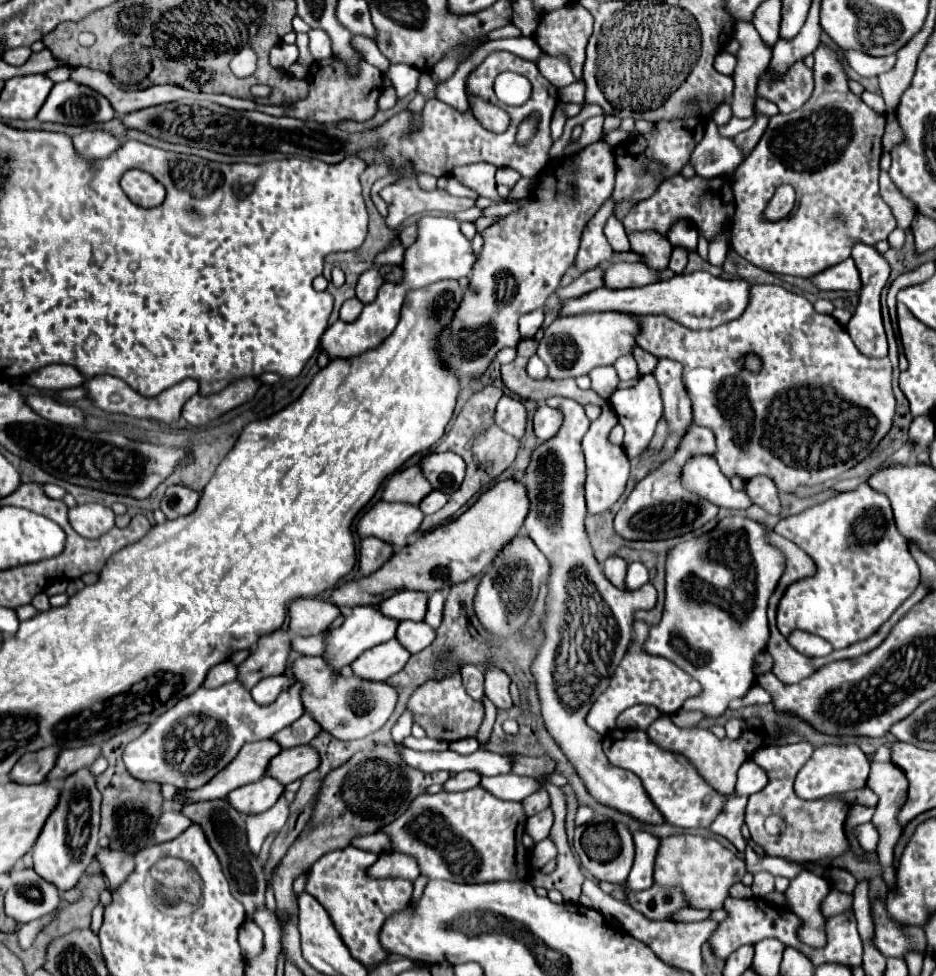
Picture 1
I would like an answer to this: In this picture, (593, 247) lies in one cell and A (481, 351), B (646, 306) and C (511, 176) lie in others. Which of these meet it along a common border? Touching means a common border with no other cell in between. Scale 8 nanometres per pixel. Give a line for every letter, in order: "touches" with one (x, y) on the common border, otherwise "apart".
A: touches (585, 225)
B: apart
C: apart

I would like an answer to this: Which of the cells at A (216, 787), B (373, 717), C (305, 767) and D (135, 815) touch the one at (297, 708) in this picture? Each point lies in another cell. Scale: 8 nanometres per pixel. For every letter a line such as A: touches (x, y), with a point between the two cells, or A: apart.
A: touches (226, 764)
B: touches (301, 693)
C: apart
D: touches (126, 766)

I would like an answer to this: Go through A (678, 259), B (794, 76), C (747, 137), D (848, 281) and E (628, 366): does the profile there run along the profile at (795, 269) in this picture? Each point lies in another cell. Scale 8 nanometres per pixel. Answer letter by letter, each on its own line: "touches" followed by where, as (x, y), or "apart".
A: apart
B: touches (807, 99)
C: touches (758, 140)
D: touches (830, 266)
E: apart

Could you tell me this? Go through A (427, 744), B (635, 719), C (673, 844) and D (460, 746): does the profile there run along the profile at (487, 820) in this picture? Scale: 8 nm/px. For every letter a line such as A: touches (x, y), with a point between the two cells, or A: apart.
A: apart
B: apart
C: apart
D: apart

